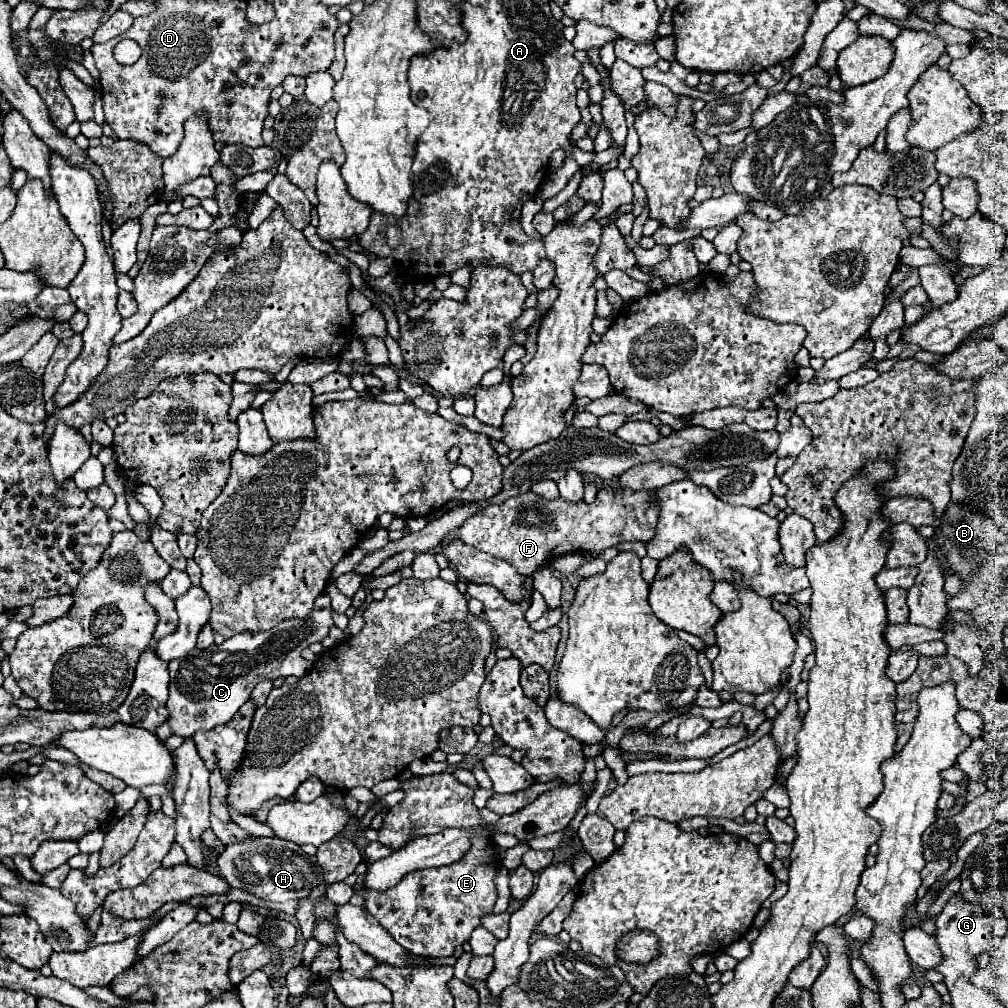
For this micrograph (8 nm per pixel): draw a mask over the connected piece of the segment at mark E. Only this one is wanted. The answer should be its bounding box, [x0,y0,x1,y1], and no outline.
[365,840,497,956]

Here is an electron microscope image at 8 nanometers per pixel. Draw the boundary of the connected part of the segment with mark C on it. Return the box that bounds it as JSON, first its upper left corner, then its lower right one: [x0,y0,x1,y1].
[167,594,333,738]

